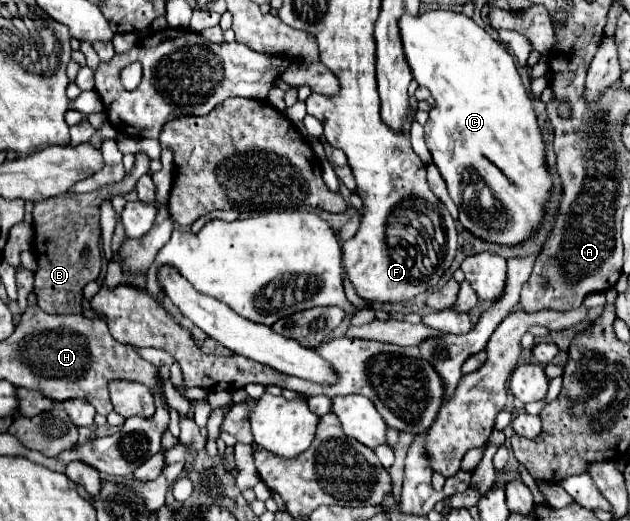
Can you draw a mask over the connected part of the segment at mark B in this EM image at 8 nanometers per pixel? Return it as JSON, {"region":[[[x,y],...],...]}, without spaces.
{"region":[[[139,153],[133,169],[115,185],[99,189],[99,193],[81,193],[79,203],[35,203],[33,209],[33,227],[35,227],[35,245],[33,253],[37,257],[39,269],[35,273],[35,295],[37,305],[47,313],[81,313],[83,287],[89,281],[95,281],[101,271],[101,203],[113,199],[115,195],[125,195],[135,189],[135,183],[141,175],[149,171],[147,155]]]}

